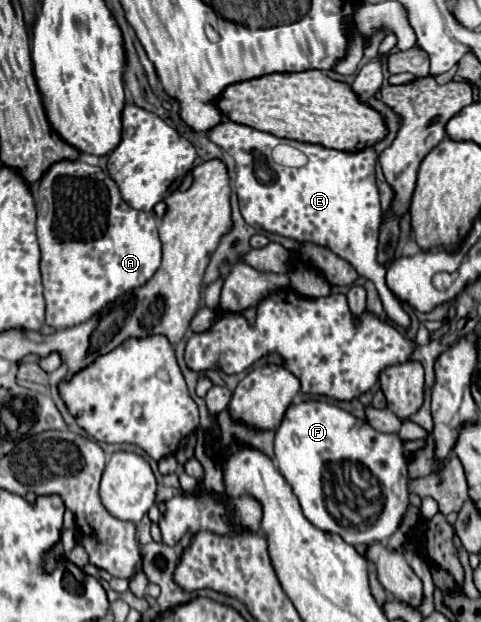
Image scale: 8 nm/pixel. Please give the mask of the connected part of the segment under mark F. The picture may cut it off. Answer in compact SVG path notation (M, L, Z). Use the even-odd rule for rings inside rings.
M306 400L298 404L290 404L284 412L284 418L276 430L274 438L274 454L278 460L278 468L286 482L292 486L296 498L300 500L304 516L318 526L320 530L340 534L348 544L370 544L370 542L386 542L398 528L400 518L408 508L408 466L404 460L404 442L398 434L382 434L376 432L366 420L352 416L350 412L318 400ZM336 460L352 460L366 466L378 480L382 488L382 512L370 522L366 528L358 530L354 526L340 526L324 504L322 480L326 472L326 462Z

